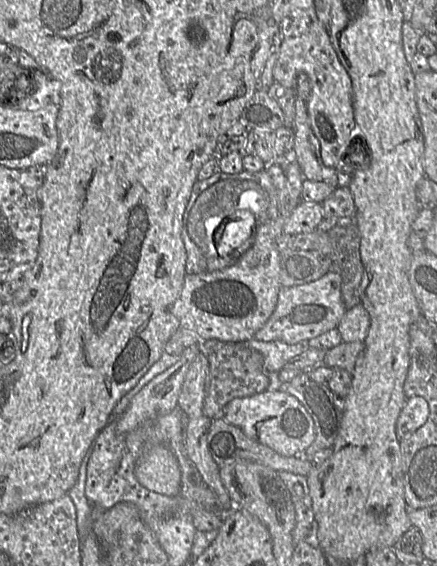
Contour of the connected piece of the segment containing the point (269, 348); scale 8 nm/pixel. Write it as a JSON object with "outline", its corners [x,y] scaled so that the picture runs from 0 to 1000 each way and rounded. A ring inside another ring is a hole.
{"outline":[[[577,597],[558,606],[565,606],[572,615],[597,624],[606,652],[616,661],[632,663],[654,641],[707,615],[703,604],[691,602],[675,610],[664,610],[643,602],[609,604]]]}

